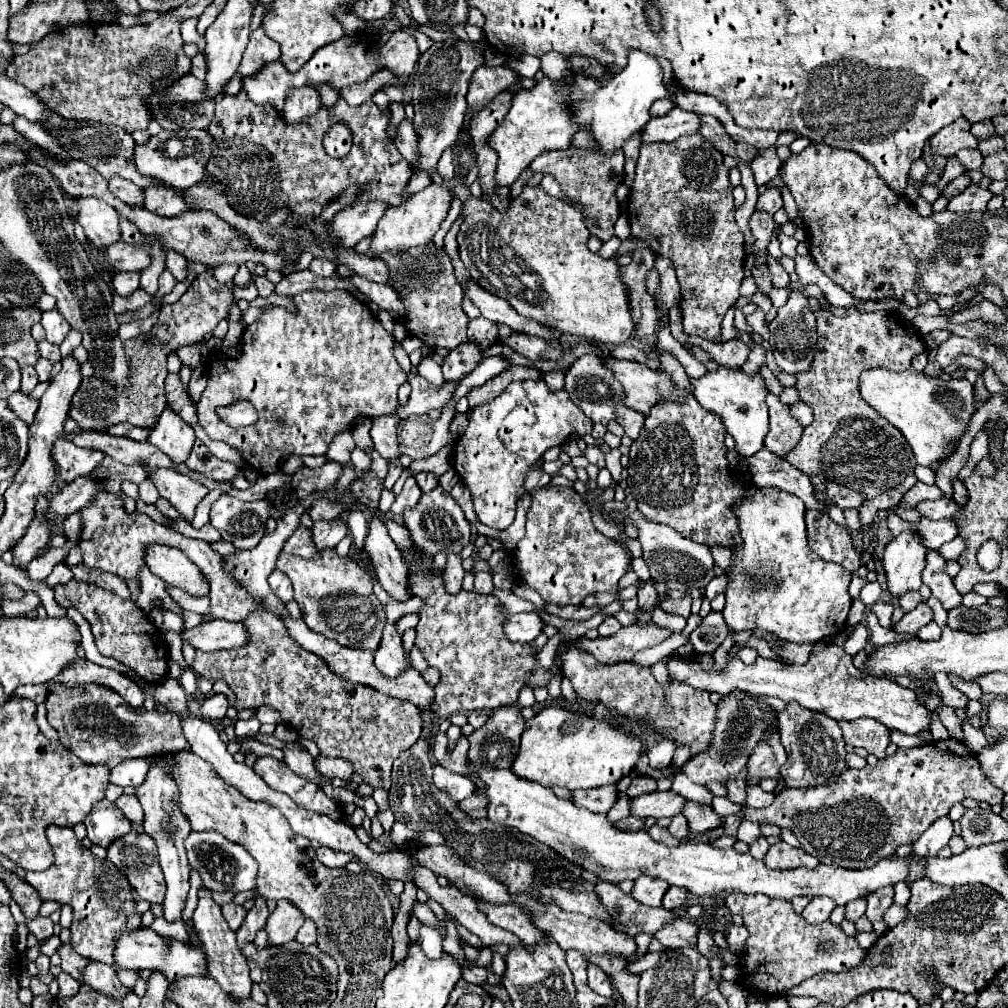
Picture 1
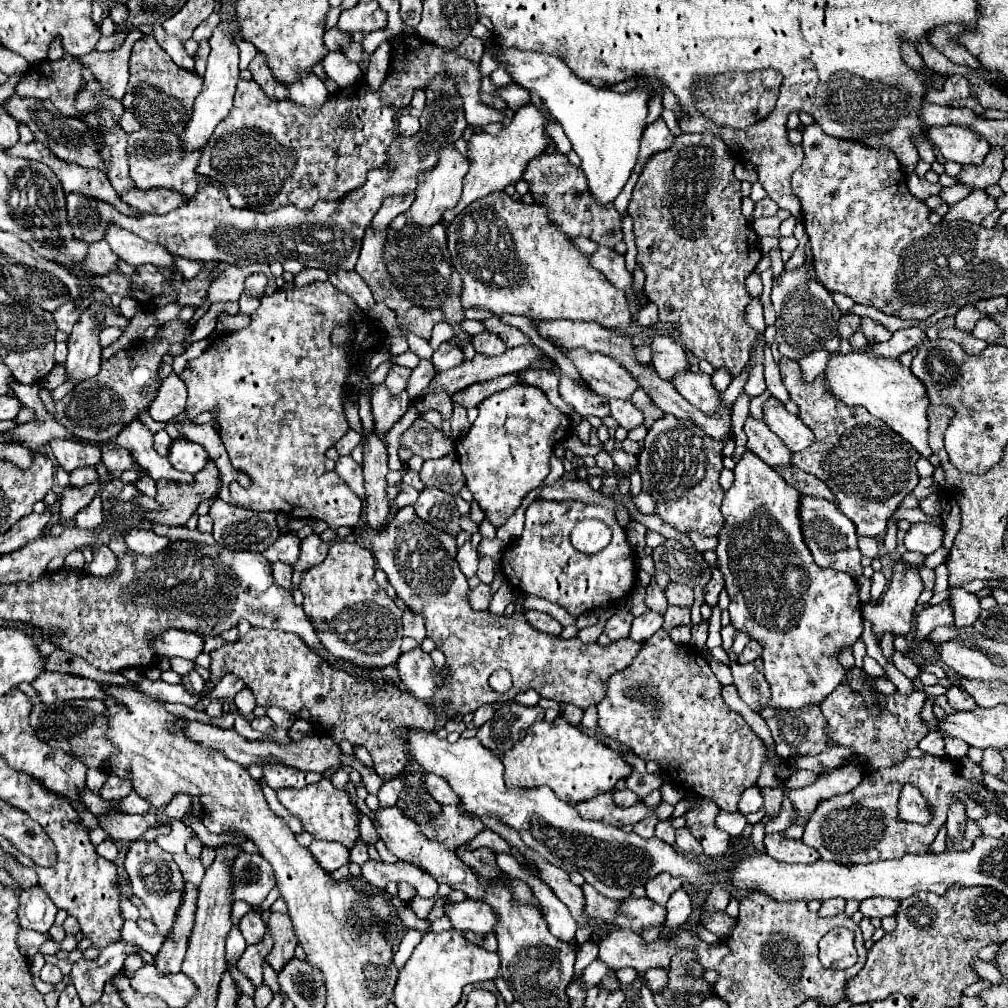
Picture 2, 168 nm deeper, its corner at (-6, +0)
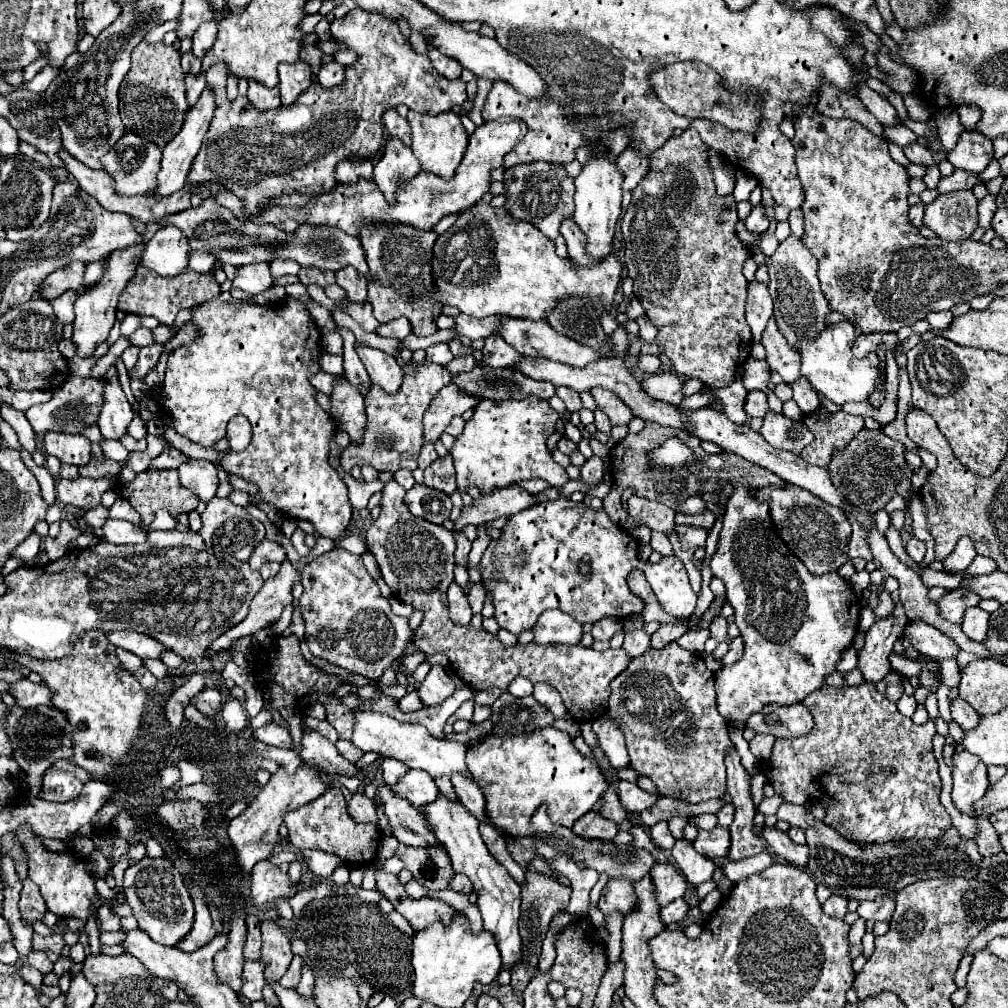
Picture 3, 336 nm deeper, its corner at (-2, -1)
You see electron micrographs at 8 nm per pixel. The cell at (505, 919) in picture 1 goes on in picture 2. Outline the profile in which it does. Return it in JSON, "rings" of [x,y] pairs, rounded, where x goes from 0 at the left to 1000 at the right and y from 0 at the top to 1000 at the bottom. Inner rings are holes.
{"rings":[[[460,893],[460,895],[446,897],[440,903],[452,923],[468,923],[474,927],[482,927],[482,925],[490,925],[494,917],[492,905],[482,895]]]}

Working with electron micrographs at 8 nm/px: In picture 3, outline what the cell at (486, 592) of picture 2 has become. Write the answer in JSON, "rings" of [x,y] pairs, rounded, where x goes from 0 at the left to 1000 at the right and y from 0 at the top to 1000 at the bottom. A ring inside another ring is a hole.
{"rings":[[[448,578],[444,584],[444,604],[446,604],[446,614],[452,620],[466,620],[468,606],[466,606],[464,594],[458,588],[458,582],[454,578]]]}

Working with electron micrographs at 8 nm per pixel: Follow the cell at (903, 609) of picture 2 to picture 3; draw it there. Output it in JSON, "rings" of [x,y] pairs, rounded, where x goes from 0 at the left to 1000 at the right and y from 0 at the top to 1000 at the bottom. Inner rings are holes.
{"rings":[[[891,586],[885,588],[885,594],[889,598],[889,606],[885,608],[885,612],[869,616],[861,624],[859,638],[851,646],[851,660],[849,662],[853,664],[857,676],[863,676],[863,678],[875,676],[885,666],[881,650],[883,650],[885,642],[887,642],[887,636],[893,634],[895,624],[897,624],[897,620],[901,616],[897,606],[893,606]]]}

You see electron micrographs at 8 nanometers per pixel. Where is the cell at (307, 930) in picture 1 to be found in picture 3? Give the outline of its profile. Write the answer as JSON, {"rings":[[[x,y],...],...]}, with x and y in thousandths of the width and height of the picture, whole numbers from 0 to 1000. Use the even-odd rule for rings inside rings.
{"rings":[[[294,947],[284,963],[284,967],[278,971],[278,977],[280,979],[286,979],[286,981],[294,981],[296,975],[298,975],[298,959],[300,959],[300,949]]]}

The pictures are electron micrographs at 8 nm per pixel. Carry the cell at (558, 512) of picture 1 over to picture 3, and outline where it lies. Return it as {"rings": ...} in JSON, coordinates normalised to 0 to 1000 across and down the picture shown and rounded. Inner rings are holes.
{"rings":[[[552,495],[552,497],[542,497],[530,503],[524,503],[504,515],[504,519],[498,523],[498,529],[494,535],[488,535],[484,545],[478,551],[476,557],[476,568],[478,568],[478,582],[482,588],[488,590],[488,600],[490,600],[490,614],[498,624],[504,624],[510,630],[516,630],[518,626],[528,626],[534,612],[542,604],[556,604],[567,612],[573,614],[573,618],[591,618],[601,612],[625,612],[625,610],[635,610],[639,604],[639,596],[633,594],[631,590],[625,588],[621,570],[627,564],[639,566],[643,578],[647,580],[647,586],[655,600],[675,612],[685,612],[687,606],[690,604],[690,588],[685,582],[681,564],[677,557],[669,551],[659,553],[655,559],[643,559],[635,557],[633,553],[633,543],[631,537],[625,529],[621,529],[617,523],[609,521],[605,513],[599,507],[589,507],[583,505],[579,499],[569,499],[565,495]],[[583,551],[587,557],[587,570],[579,572],[573,568],[573,557]]]}

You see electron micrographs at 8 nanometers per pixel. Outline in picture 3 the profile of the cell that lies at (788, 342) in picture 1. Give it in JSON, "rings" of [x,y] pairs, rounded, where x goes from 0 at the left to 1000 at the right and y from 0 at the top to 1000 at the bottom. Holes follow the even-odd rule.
{"rings":[[[784,231],[778,239],[774,239],[766,255],[760,255],[750,245],[746,245],[744,251],[752,263],[756,261],[762,263],[762,271],[764,271],[762,287],[768,297],[768,314],[770,314],[772,326],[784,340],[790,340],[790,336],[796,336],[798,332],[810,332],[813,324],[819,324],[819,313],[823,311],[823,305],[821,305],[821,299],[817,299],[817,293],[813,289],[813,281],[810,273],[812,259],[810,255],[806,255],[806,251],[800,247],[800,243],[792,235]]]}

